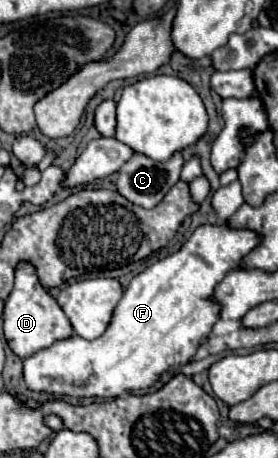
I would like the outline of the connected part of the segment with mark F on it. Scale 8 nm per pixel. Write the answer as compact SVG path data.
M202 225L194 231L194 235L182 245L180 251L168 255L166 259L156 261L146 271L136 275L126 287L122 299L118 301L112 321L102 337L88 341L78 335L70 339L62 339L52 347L46 347L32 357L24 359L24 381L30 391L36 393L52 393L52 395L70 395L70 397L120 397L126 391L148 389L156 383L156 379L174 365L186 365L200 341L212 331L212 325L218 321L218 303L210 299L216 283L220 279L240 267L242 257L250 253L258 245L258 235L250 229L228 229L226 225Z

